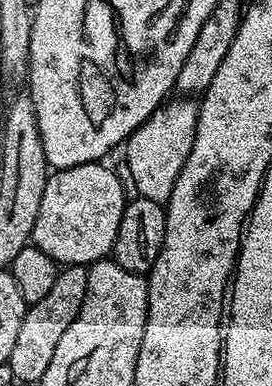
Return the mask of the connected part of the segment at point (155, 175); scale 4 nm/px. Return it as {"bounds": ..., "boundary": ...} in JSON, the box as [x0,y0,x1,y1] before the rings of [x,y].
{"bounds":[122,95,200,203],"boundary":[[[180,95],[177,96],[177,101],[175,99],[169,99],[164,102],[163,105],[160,106],[159,109],[155,109],[148,118],[143,121],[138,128],[133,131],[133,133],[128,136],[128,140],[124,142],[122,146],[122,152],[124,152],[124,161],[128,164],[128,177],[127,180],[130,182],[132,180],[132,185],[136,188],[135,192],[139,194],[139,196],[145,197],[146,199],[154,199],[155,201],[159,201],[161,203],[167,203],[170,199],[170,191],[174,191],[174,183],[178,179],[178,175],[182,171],[182,167],[186,163],[186,159],[190,155],[190,147],[194,147],[194,135],[196,134],[196,127],[198,125],[198,111],[200,110],[199,104],[191,96],[188,95]]]}

